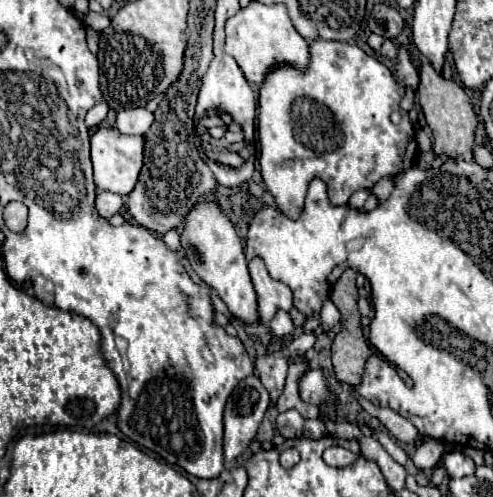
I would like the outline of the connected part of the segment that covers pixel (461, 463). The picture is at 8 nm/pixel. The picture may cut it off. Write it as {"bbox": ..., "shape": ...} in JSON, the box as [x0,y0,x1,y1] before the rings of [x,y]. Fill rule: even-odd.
{"bbox":[445,451,475,477],"shape":[[[449,451],[445,455],[445,469],[451,477],[465,477],[475,475],[475,463],[461,451]]]}

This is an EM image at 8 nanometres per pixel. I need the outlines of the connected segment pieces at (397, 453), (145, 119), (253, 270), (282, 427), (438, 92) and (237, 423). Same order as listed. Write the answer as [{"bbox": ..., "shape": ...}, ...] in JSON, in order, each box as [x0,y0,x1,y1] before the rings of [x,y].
[{"bbox":[381,437,407,465],"shape":[[[383,437],[381,443],[383,443],[383,447],[389,451],[389,455],[391,455],[397,463],[401,463],[401,465],[407,463],[407,455],[405,455],[405,451],[403,451],[399,445],[395,445],[395,443],[393,443],[391,439],[387,439],[387,437]]]},{"bbox":[117,107,155,135],"shape":[[[145,107],[123,109],[117,113],[117,129],[125,135],[145,135],[151,129],[155,115]]]},{"bbox":[249,257,293,323],"shape":[[[253,257],[249,261],[249,273],[251,273],[251,281],[257,293],[257,305],[259,305],[259,321],[261,323],[269,323],[275,315],[277,309],[285,309],[289,311],[293,307],[293,293],[291,289],[269,277],[265,263],[261,257]]]},{"bbox":[277,409,305,439],"shape":[[[295,409],[285,411],[285,413],[279,413],[279,417],[277,417],[277,429],[279,429],[279,433],[285,439],[301,437],[303,435],[303,423],[305,423],[305,419]]]},{"bbox":[417,63,477,161],"shape":[[[425,63],[419,69],[419,77],[421,77],[421,81],[419,81],[417,97],[419,97],[421,109],[423,109],[425,121],[433,131],[433,153],[449,157],[449,159],[473,161],[477,115],[473,111],[473,105],[471,105],[467,93],[455,81],[443,79],[429,63]]]},{"bbox":[225,375,269,461],"shape":[[[249,375],[231,393],[225,405],[225,461],[237,459],[255,439],[259,423],[269,407],[269,393],[261,385],[259,377]]]}]

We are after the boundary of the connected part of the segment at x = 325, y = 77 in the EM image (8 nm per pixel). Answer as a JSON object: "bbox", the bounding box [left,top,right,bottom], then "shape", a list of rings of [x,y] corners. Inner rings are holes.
{"bbox":[259,39,419,219],"shape":[[[317,39],[311,43],[311,63],[305,71],[295,67],[279,67],[269,73],[259,91],[259,143],[261,143],[261,177],[267,191],[277,197],[275,203],[283,215],[299,219],[305,193],[313,177],[325,179],[331,205],[339,207],[349,201],[355,191],[371,189],[383,177],[397,177],[417,163],[419,147],[407,111],[401,111],[401,85],[387,65],[369,57],[357,45],[341,41]],[[391,113],[401,113],[401,123],[391,123]]]}

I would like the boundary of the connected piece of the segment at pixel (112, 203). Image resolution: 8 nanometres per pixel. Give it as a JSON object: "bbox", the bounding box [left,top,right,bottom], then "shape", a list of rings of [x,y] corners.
{"bbox":[95,191,123,219],"shape":[[[97,191],[97,199],[95,199],[95,209],[101,217],[109,219],[111,215],[119,213],[123,207],[123,197],[109,193],[109,191]]]}

